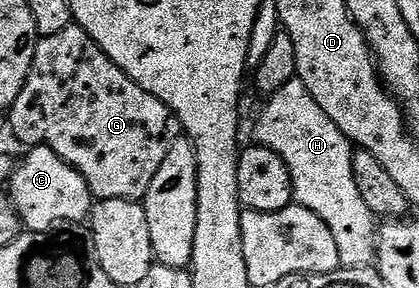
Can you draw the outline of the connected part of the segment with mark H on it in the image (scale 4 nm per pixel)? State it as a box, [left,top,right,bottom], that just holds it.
[252,77,378,270]

